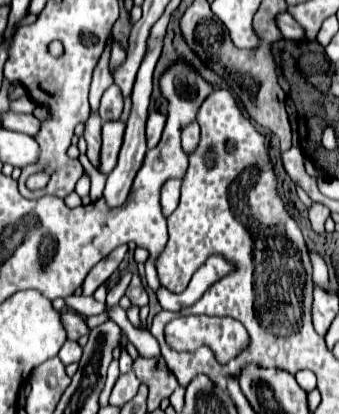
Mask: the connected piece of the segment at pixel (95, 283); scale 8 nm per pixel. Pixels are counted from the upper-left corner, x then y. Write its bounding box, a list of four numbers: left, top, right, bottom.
[82,245,128,295]

